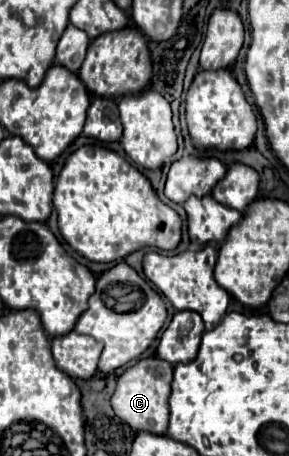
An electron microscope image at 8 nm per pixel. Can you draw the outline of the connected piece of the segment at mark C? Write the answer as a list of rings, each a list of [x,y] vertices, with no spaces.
[[[144,358],[128,368],[120,378],[116,392],[110,398],[114,414],[128,424],[134,432],[150,432],[150,434],[166,434],[168,426],[168,396],[170,396],[170,382],[172,382],[174,368],[172,364],[160,358]]]

